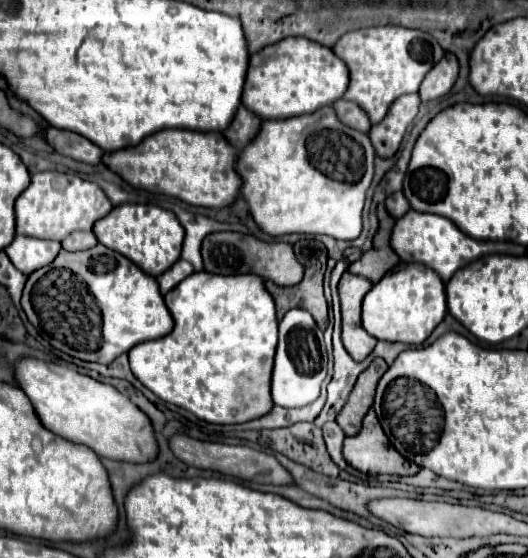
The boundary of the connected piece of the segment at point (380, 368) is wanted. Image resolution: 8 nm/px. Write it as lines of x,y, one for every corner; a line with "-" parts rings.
376,357
370,363
370,367
364,371
364,375
360,375
360,379
356,381
356,387
352,389
348,403
342,407
340,415
336,417
336,423
340,425
340,429
346,431
346,435
356,435
360,431
362,417
366,415
366,411
370,409
370,405
374,401
376,383
386,373
386,369
388,369
386,361

